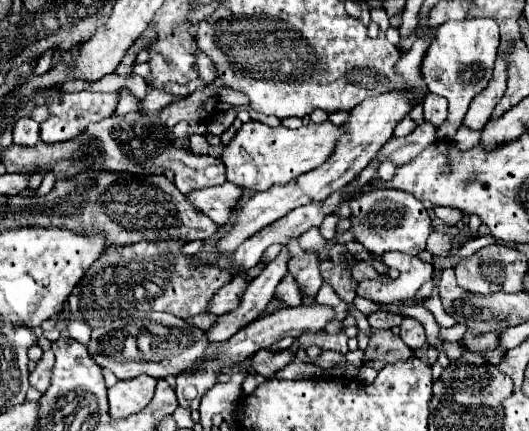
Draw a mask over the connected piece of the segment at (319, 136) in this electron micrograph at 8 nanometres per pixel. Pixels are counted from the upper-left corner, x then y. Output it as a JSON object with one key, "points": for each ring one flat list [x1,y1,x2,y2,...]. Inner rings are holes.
{"points":[[250,120,242,124,230,144,224,146,220,160,226,166,228,182,250,188,250,190,268,190,274,184,286,184,296,176,318,168,332,154,338,136,342,134,342,126,334,126,328,120,322,124,310,122,308,126,300,126,298,130,290,130,286,126,266,126,262,122]]}

